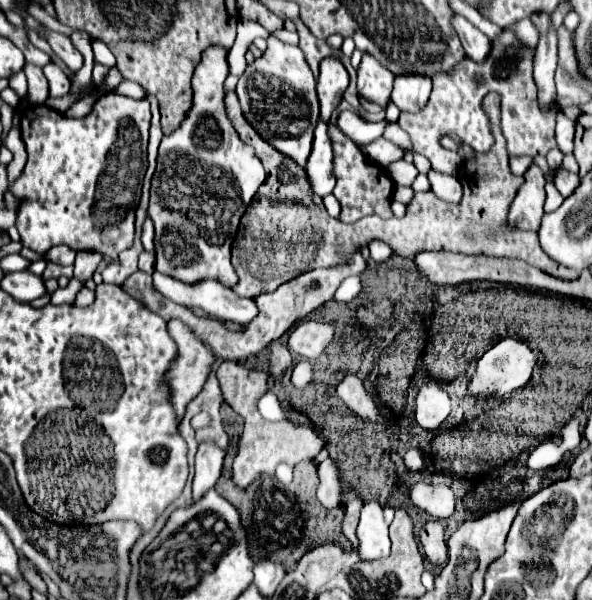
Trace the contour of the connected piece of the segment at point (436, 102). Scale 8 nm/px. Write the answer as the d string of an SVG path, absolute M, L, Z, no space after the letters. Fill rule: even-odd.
M502 31L492 45L490 57L484 63L474 63L464 59L452 73L438 73L432 81L432 93L426 107L420 113L408 115L400 113L398 125L410 135L414 153L422 153L430 159L432 169L440 173L452 175L456 167L456 159L452 159L450 151L440 145L440 139L446 135L458 135L462 143L470 145L474 151L490 151L494 145L494 137L490 131L490 119L482 109L482 99L490 91L498 91L502 95L502 133L508 141L506 149L510 157L536 157L546 155L556 147L554 139L554 123L556 113L542 113L536 101L536 85L532 79L532 55L526 51L512 33Z

